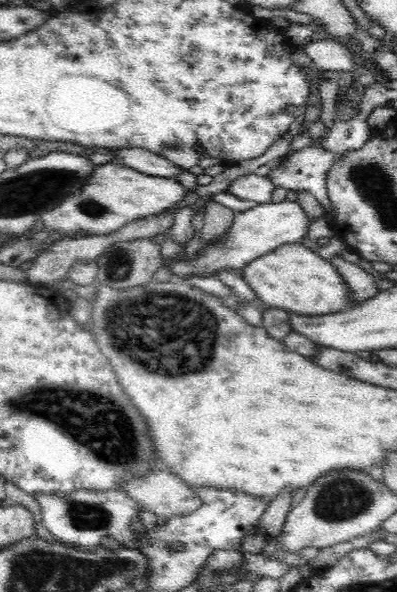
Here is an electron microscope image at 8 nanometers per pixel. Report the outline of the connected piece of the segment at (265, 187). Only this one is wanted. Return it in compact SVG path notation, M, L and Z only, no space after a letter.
M253 173L233 180L227 191L241 200L253 200L257 204L267 204L271 202L271 194L275 187L269 176L263 177Z

